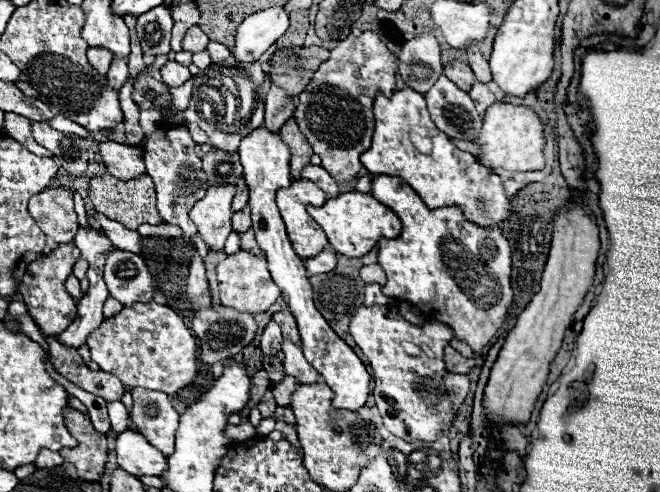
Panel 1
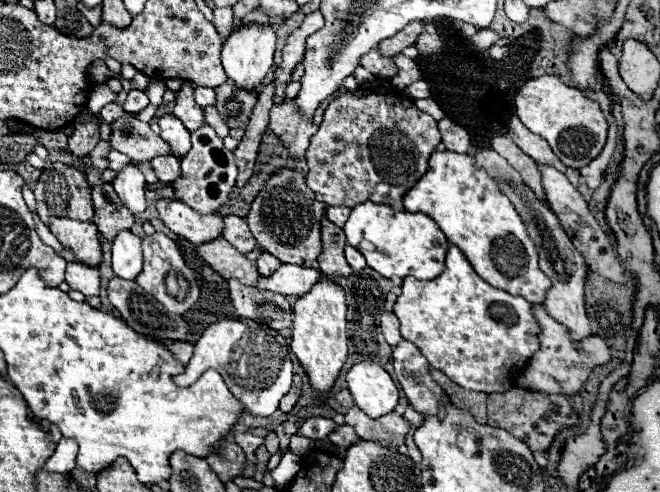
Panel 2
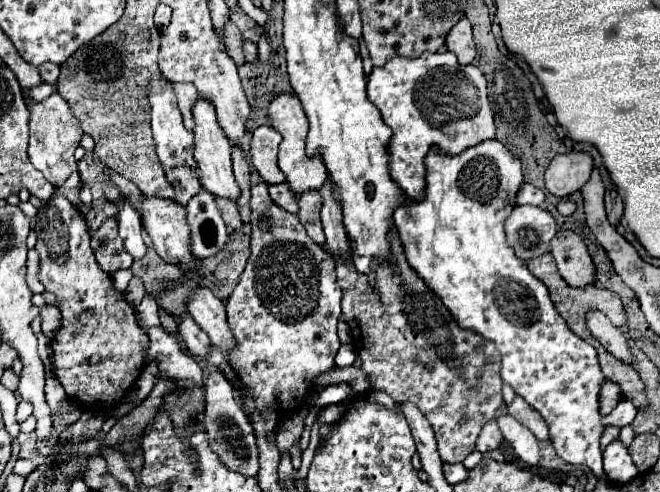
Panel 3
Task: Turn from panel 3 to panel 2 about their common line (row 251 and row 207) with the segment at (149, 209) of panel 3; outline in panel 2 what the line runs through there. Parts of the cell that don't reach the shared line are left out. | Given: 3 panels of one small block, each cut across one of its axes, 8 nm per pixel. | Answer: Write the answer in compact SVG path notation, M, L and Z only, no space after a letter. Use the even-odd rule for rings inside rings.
M158 200L156 210L160 212L160 220L178 236L186 238L192 244L204 244L222 236L222 216L202 216L194 212L190 206L178 200Z

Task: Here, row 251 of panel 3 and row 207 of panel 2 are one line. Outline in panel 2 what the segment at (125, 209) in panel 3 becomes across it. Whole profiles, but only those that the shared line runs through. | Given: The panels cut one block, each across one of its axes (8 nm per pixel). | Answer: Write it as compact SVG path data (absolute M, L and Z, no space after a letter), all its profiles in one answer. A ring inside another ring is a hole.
M126 166L114 180L112 180L114 190L118 192L120 200L126 204L126 208L132 214L140 214L146 210L146 200L144 200L144 174L134 168L134 166Z

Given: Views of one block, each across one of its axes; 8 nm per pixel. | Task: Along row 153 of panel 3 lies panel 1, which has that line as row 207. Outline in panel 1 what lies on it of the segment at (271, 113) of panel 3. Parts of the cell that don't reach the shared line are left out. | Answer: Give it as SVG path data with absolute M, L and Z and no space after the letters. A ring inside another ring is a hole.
M302 178L294 180L288 188L280 188L276 202L296 254L306 260L306 256L316 256L322 252L328 240L322 228L306 212L306 204L322 206L326 202L326 194L314 182Z

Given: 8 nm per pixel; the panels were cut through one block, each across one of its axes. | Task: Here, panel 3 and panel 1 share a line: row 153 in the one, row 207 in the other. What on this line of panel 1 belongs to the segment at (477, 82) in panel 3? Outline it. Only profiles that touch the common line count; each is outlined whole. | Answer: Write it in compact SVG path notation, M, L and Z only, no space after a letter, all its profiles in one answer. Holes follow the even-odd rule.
M376 174L372 178L370 194L376 200L380 200L384 206L388 206L392 212L396 212L398 218L402 220L400 236L380 238L378 242L378 264L384 268L388 276L388 282L382 286L382 292L392 298L408 300L414 306L418 306L424 314L432 316L438 322L448 324L456 332L456 338L466 340L474 352L480 352L488 344L488 340L492 340L496 330L502 326L514 298L510 290L512 250L508 240L502 236L502 230L482 228L474 222L468 222L460 206L430 210L410 186L386 174Z

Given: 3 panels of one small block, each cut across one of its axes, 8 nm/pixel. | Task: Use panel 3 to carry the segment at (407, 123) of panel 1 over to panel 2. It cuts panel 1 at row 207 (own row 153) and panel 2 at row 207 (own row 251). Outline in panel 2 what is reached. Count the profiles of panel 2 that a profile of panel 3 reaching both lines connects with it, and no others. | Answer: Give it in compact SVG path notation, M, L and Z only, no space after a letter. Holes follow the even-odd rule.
M432 152L428 172L404 194L408 212L430 216L446 234L448 242L458 246L474 270L492 286L522 296L528 302L544 302L552 282L538 268L538 252L528 238L520 214L498 190L496 182L474 166L474 158L456 152Z

